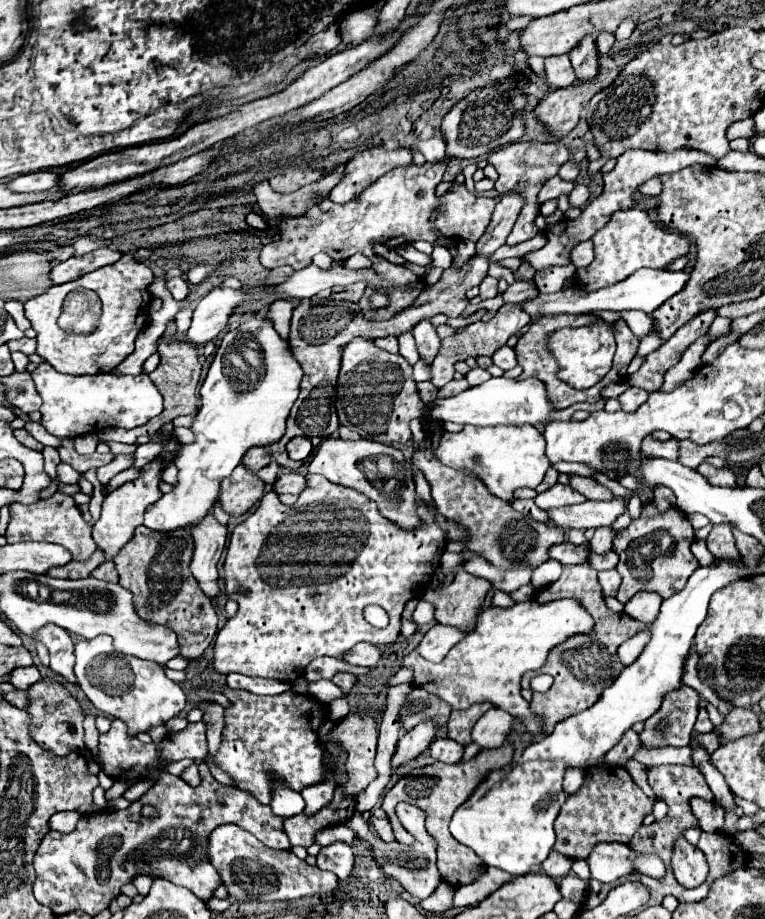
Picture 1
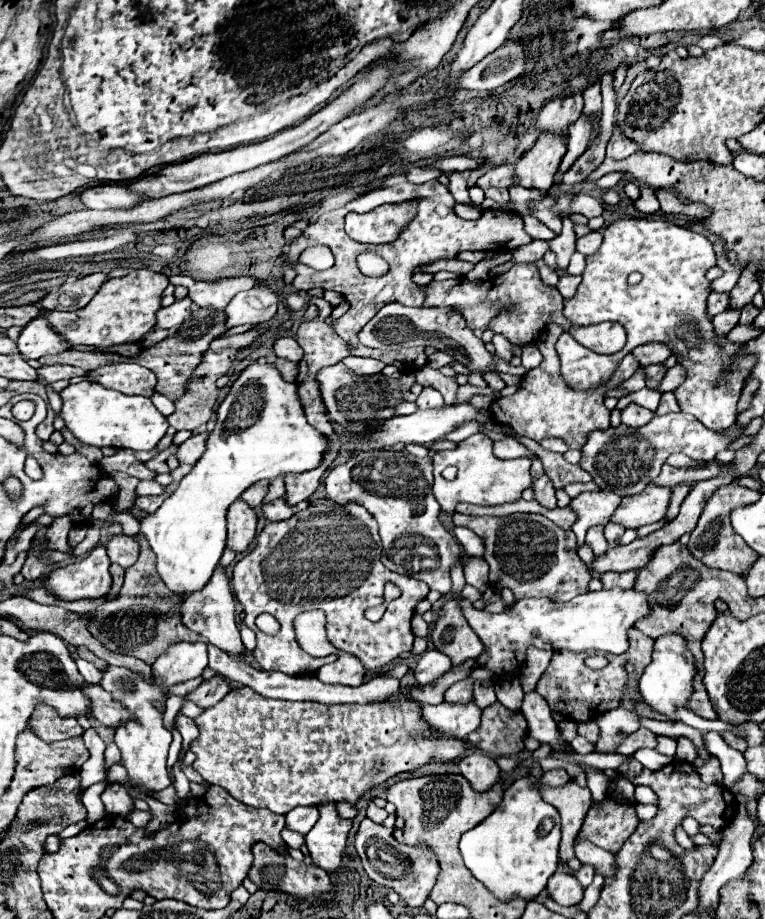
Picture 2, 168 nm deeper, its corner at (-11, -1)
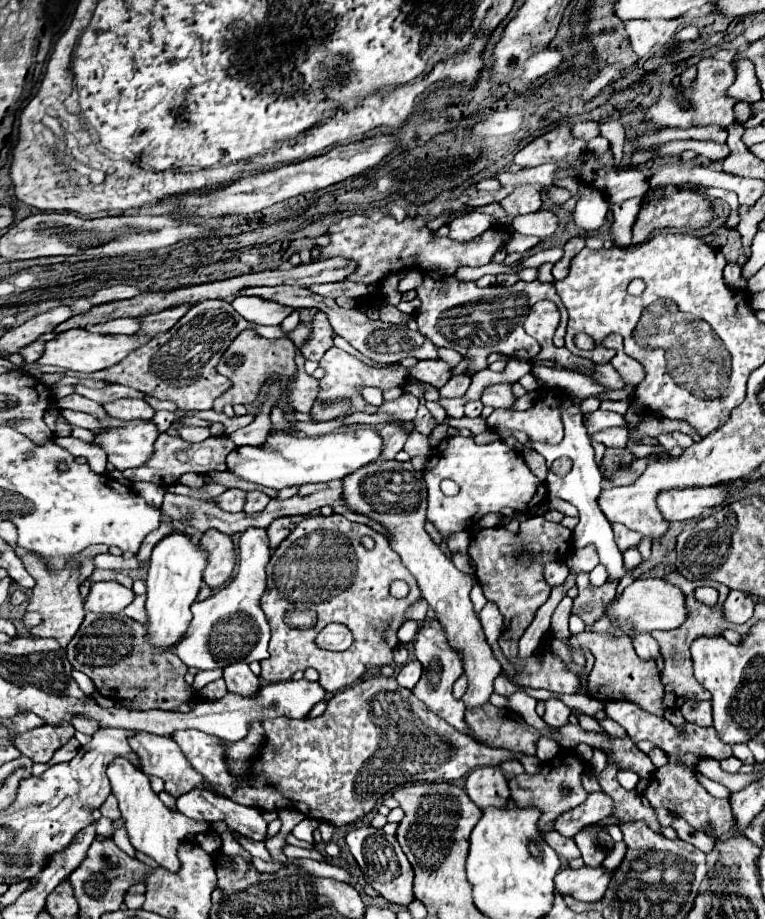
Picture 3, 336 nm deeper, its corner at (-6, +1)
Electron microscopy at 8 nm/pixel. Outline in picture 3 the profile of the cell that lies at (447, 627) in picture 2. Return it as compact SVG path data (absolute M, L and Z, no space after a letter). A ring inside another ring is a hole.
M429 620L427 624L423 624L417 632L417 650L419 654L415 654L415 658L423 664L423 676L417 682L417 686L413 688L413 694L423 700L437 716L445 718L449 724L453 724L457 730L467 732L467 724L463 720L465 714L465 704L461 700L455 700L451 694L453 682L463 674L463 664L459 662L459 654L455 654L455 650L451 650L451 646L447 646L447 638L443 634L443 624L439 624L437 620Z

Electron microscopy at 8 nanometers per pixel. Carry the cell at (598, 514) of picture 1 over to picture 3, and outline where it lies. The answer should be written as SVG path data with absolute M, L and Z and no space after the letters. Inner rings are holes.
M707 486L707 490L663 490L655 502L667 522L683 522L699 518L707 508L723 504L725 492L725 488L715 486Z

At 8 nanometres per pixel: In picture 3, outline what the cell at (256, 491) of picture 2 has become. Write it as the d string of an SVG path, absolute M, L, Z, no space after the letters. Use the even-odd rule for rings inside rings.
M229 488L229 490L225 490L225 492L217 498L217 504L219 504L223 510L227 510L227 512L241 512L243 506L245 506L245 496L247 496L245 490Z

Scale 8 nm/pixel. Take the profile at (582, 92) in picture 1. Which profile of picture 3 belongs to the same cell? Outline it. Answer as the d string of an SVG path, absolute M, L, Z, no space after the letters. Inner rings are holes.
M517 186L507 198L501 200L501 206L507 210L507 218L499 220L503 226L511 226L513 216L517 214L527 214L527 212L537 212L541 208L541 192L535 190L533 186Z

